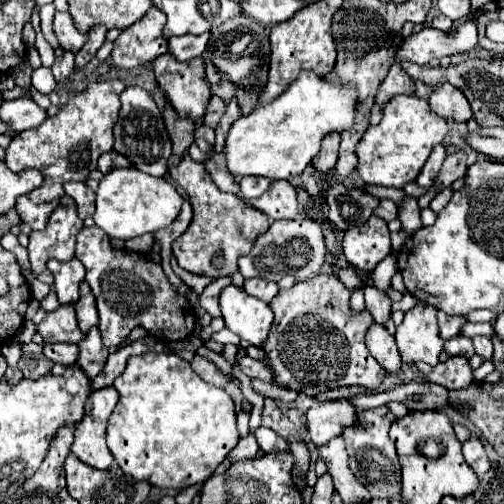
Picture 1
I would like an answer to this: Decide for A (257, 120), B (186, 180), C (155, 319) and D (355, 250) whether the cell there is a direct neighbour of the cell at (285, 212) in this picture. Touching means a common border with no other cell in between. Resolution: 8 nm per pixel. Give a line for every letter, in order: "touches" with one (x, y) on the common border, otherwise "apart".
A: touches (281, 179)
B: touches (259, 210)
C: apart
D: apart

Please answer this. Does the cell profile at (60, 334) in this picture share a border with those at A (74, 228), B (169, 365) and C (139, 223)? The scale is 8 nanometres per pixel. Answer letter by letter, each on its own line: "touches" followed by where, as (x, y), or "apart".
A: apart
B: apart
C: apart

